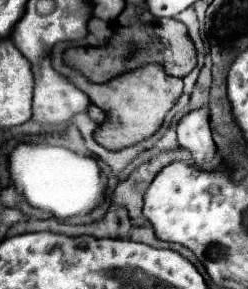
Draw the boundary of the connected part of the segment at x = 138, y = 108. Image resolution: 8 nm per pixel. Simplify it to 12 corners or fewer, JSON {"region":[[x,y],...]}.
{"region":[[145,65],[103,85],[53,67],[105,111],[95,141],[117,151],[153,135],[183,81]]}

